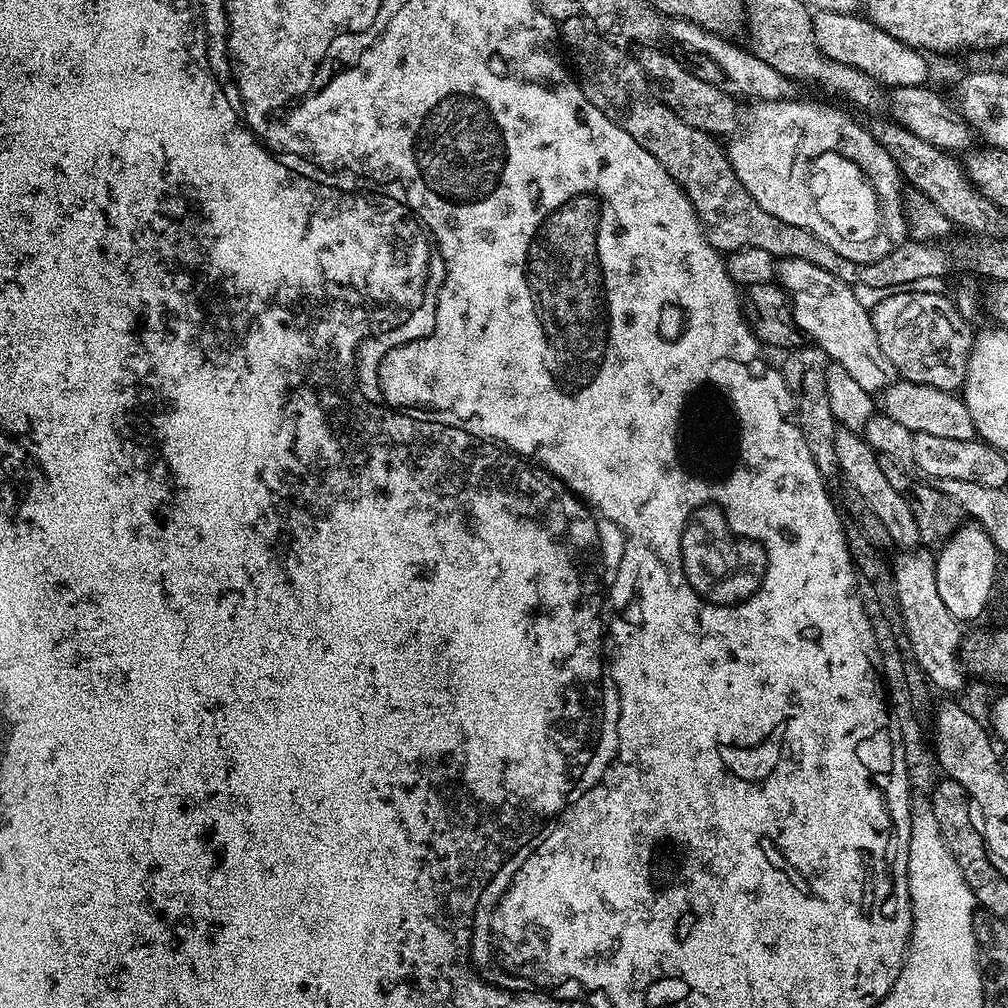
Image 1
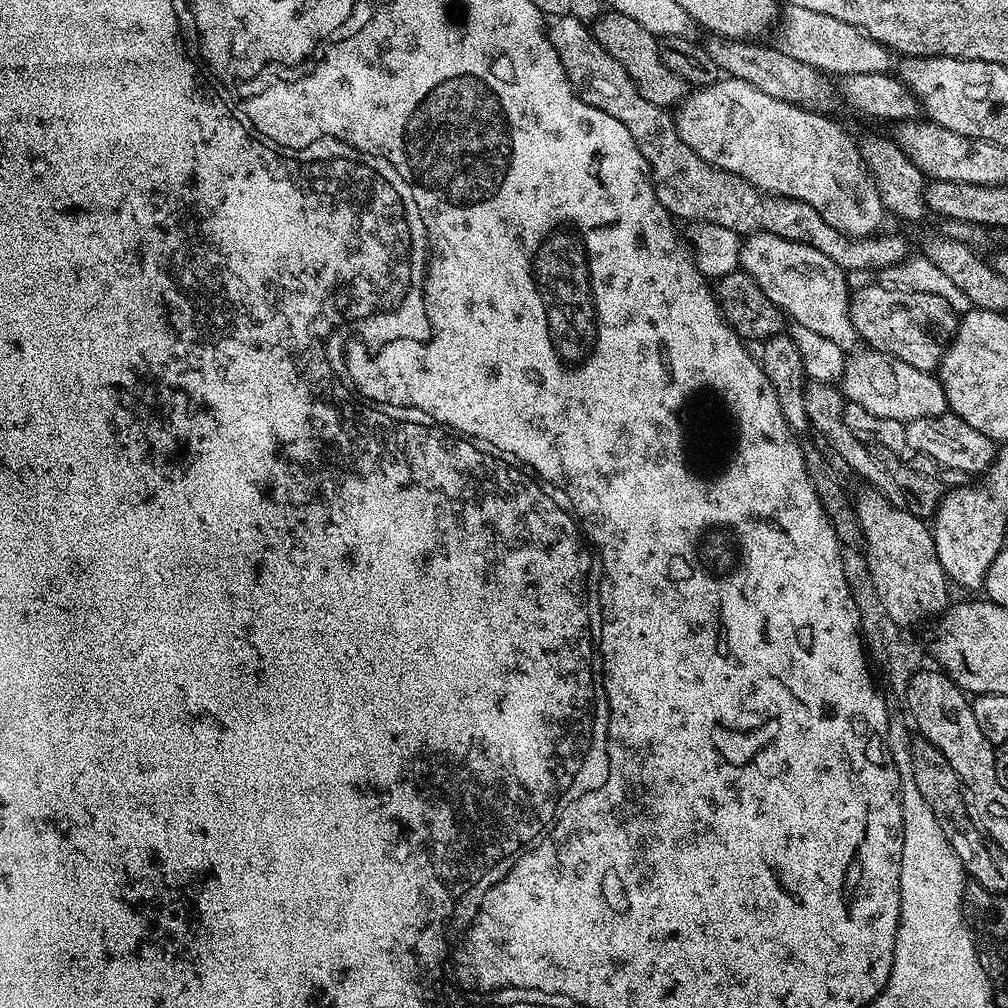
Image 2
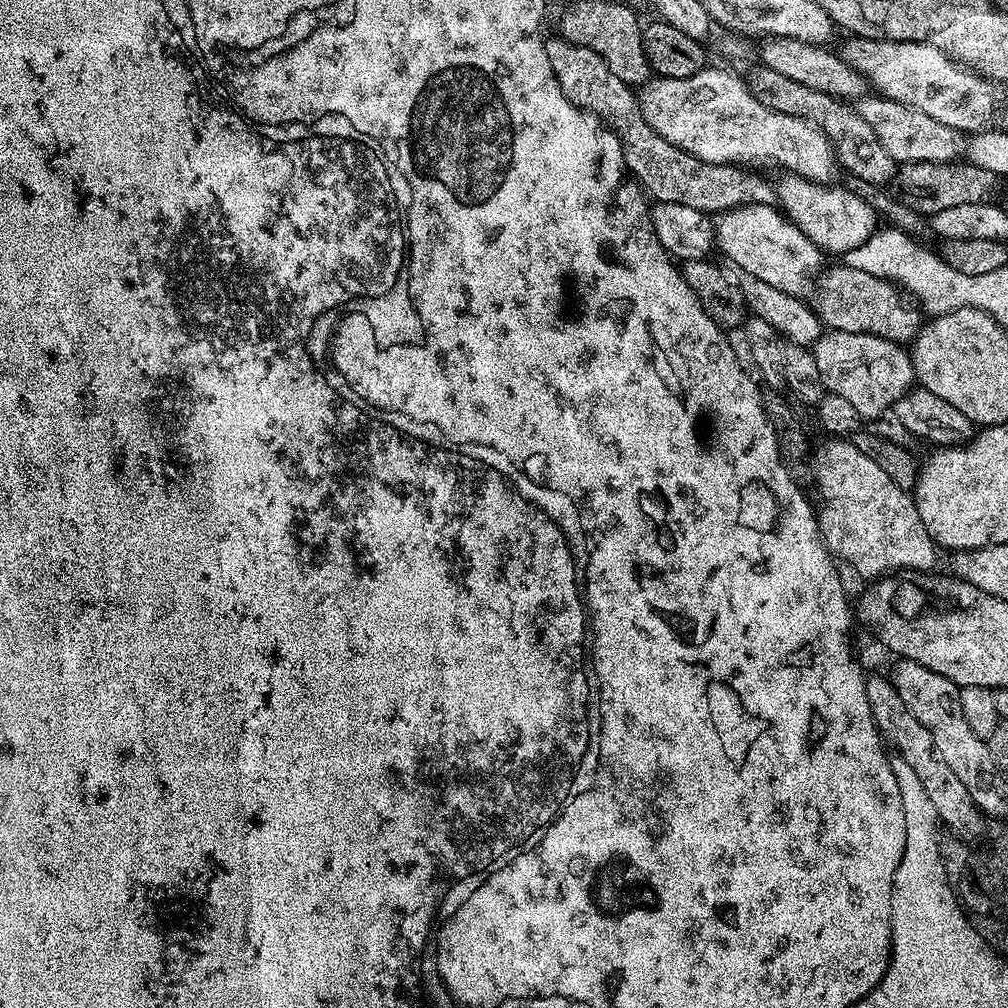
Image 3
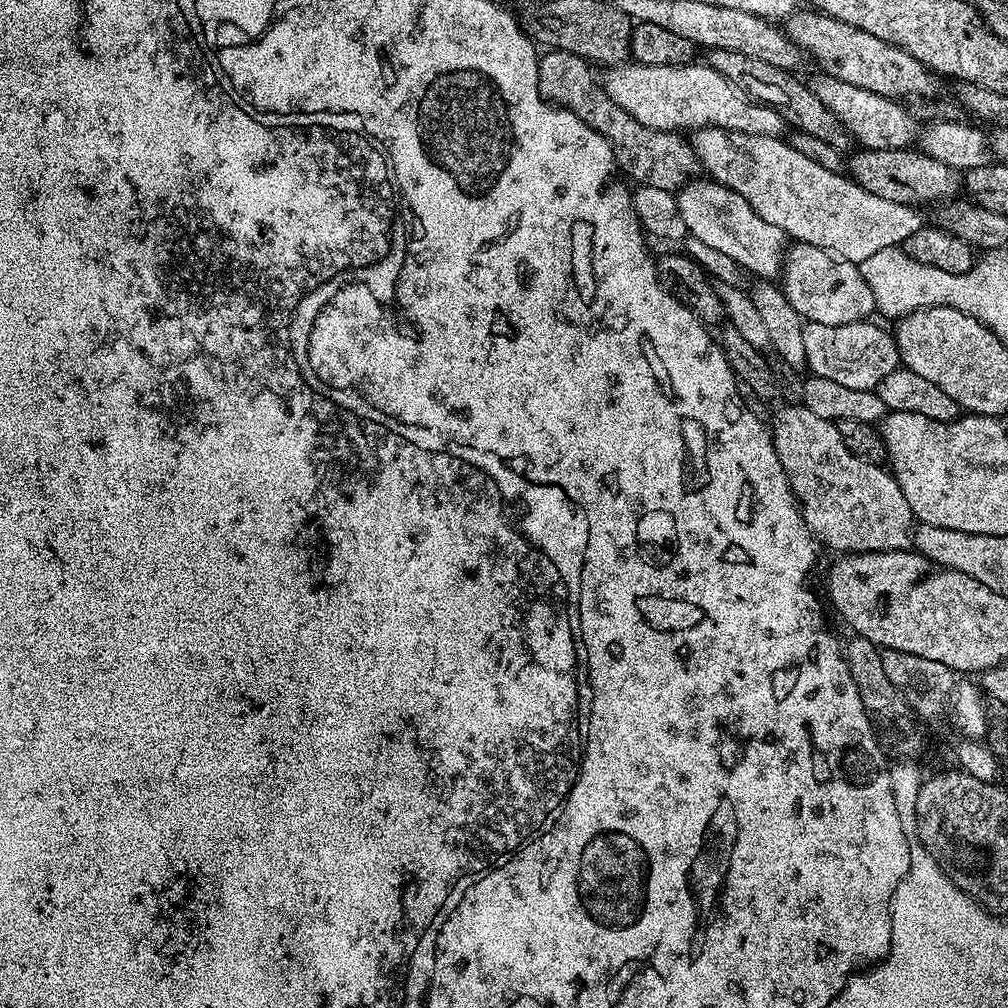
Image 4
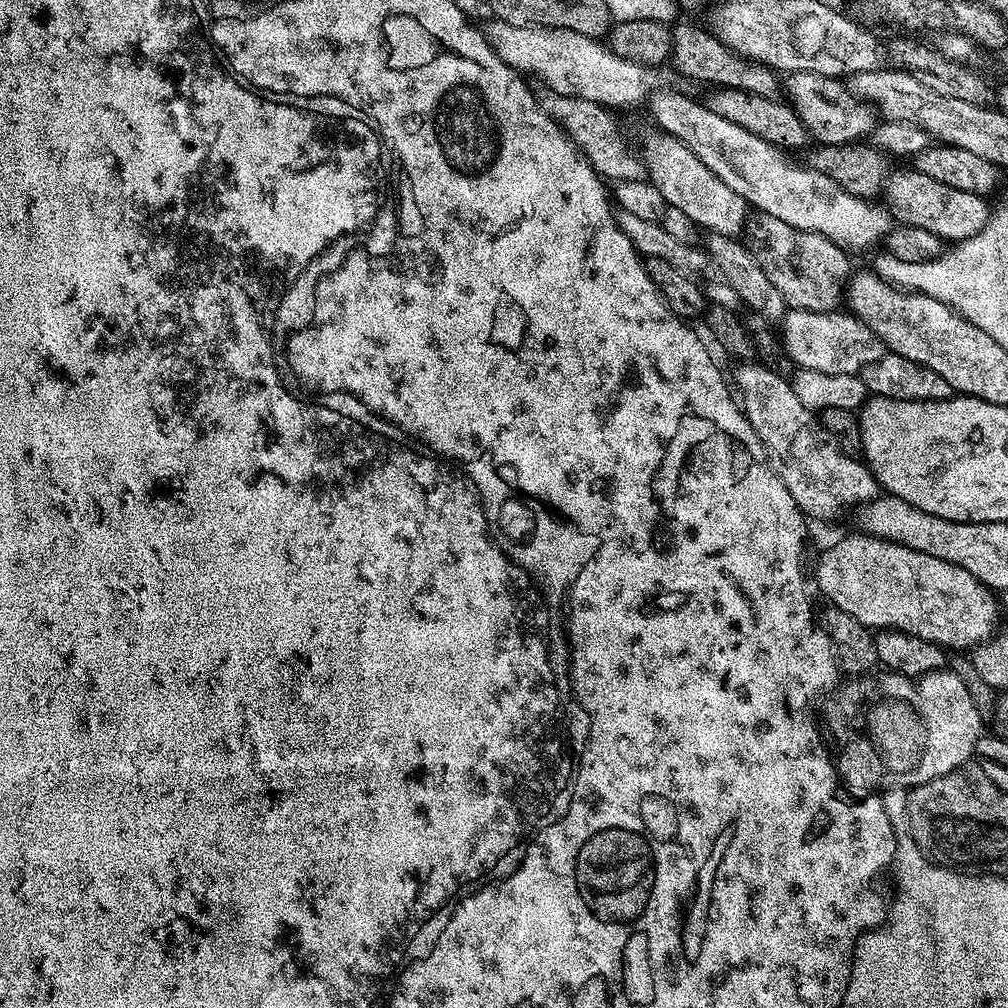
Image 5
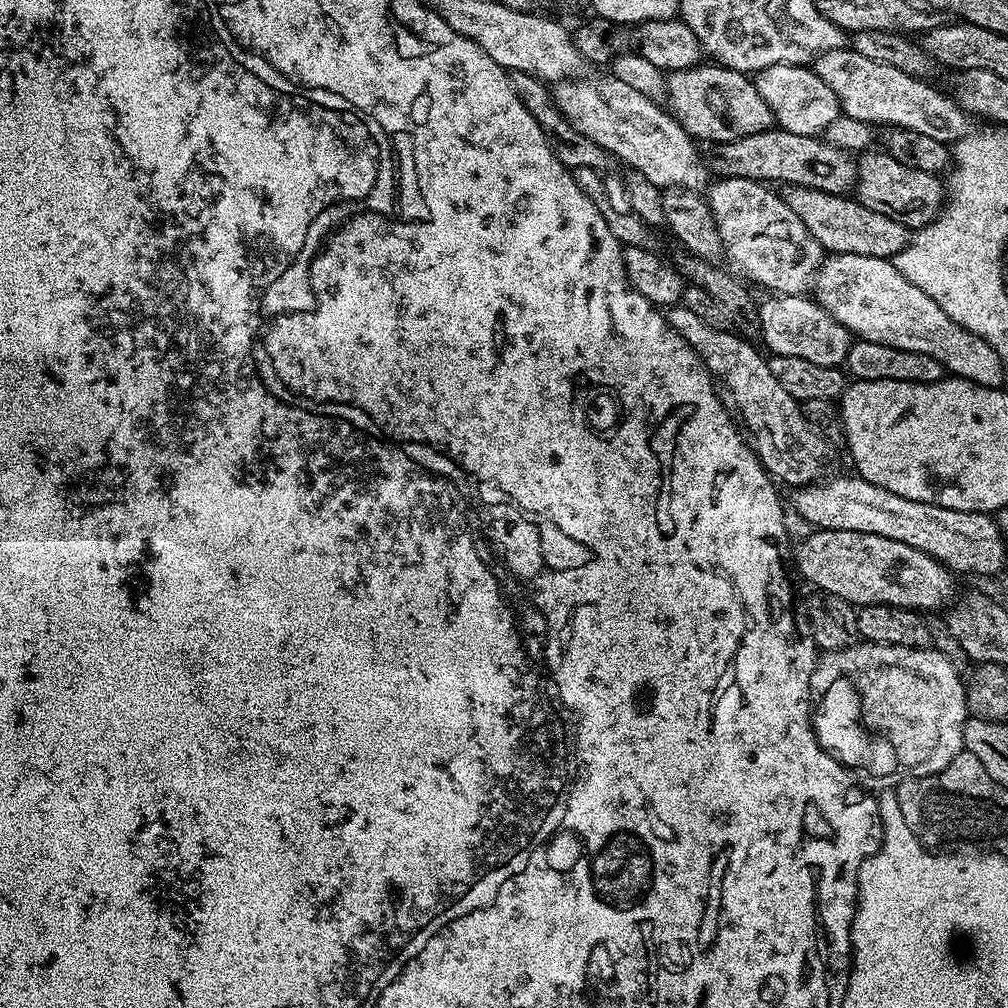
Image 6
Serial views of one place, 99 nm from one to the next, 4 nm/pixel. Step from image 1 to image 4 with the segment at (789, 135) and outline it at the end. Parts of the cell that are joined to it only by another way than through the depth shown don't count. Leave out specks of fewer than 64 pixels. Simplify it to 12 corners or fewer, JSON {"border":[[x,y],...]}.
{"border":[[625,62],[602,87],[659,132],[780,136],[718,70]]}

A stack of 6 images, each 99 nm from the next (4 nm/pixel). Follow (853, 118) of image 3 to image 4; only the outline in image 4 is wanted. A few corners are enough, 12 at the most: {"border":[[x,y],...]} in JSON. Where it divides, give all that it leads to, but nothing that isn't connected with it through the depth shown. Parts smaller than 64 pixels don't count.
{"border":[[713,48],[718,70],[785,125],[844,150],[842,126],[799,75]]}

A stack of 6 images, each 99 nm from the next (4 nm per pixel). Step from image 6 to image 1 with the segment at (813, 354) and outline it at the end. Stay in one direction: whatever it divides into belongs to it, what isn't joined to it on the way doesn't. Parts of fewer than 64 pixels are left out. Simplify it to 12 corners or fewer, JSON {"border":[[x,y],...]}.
{"border":[[900,378],[881,413],[913,434],[977,439],[953,392]]}

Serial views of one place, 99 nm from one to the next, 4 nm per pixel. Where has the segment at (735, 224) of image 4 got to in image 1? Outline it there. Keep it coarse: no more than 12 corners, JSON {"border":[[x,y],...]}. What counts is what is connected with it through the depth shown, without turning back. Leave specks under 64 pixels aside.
{"border":[[789,256],[775,279],[794,322],[871,394],[893,384],[853,285]]}

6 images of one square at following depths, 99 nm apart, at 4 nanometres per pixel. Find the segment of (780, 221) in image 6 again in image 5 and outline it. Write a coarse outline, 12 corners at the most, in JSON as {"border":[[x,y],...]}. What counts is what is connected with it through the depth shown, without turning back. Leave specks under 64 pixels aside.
{"border":[[761,215],[754,255],[784,303],[834,312],[849,253]]}

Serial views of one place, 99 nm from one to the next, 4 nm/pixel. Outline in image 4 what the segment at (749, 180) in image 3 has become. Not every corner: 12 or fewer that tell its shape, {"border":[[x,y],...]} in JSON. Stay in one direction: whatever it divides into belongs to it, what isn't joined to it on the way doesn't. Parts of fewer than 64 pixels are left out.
{"border":[[545,51],[545,100],[606,138],[637,185],[673,193],[698,172],[691,143],[626,114],[578,54]]}

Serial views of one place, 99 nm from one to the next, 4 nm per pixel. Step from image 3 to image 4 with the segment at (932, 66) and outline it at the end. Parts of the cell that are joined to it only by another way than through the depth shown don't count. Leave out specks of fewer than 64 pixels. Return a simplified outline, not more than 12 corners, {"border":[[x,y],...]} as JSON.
{"border":[[824,12],[786,33],[823,75],[891,100],[935,94],[932,69]]}

